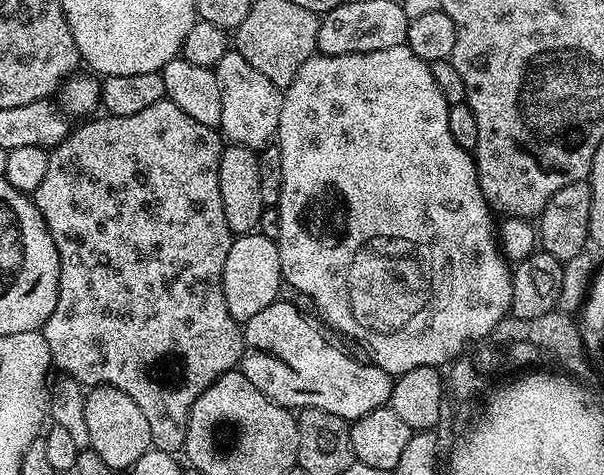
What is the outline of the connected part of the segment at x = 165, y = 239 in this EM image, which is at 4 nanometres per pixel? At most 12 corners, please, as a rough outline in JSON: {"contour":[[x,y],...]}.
{"contour":[[173,101],[88,118],[33,198],[41,328],[179,453],[243,358],[225,140]]}

